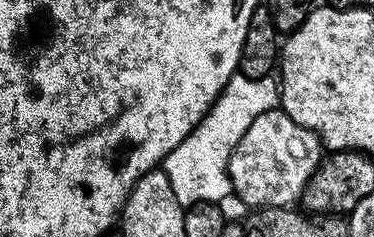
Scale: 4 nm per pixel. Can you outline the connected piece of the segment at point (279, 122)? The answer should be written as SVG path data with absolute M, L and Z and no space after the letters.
M283 109L262 113L262 117L257 117L254 125L246 129L246 134L242 137L242 141L238 141L230 157L228 172L235 198L240 198L248 209L292 207L295 199L297 202L303 196L304 187L320 166L322 162L320 151L322 152L322 144L318 136L310 129L297 125Z

